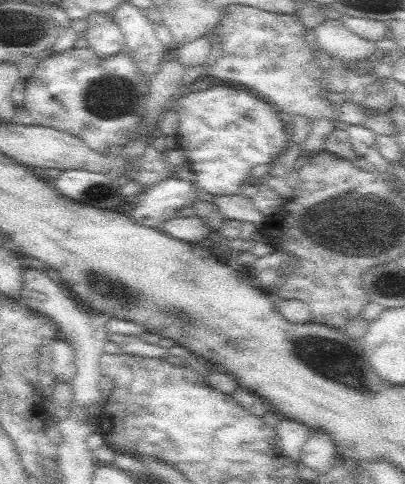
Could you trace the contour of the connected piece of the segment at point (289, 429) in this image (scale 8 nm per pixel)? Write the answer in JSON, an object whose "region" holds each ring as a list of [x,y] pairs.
{"region":[[[281,418],[276,425],[281,453],[301,463],[301,451],[311,429],[293,419]]]}

